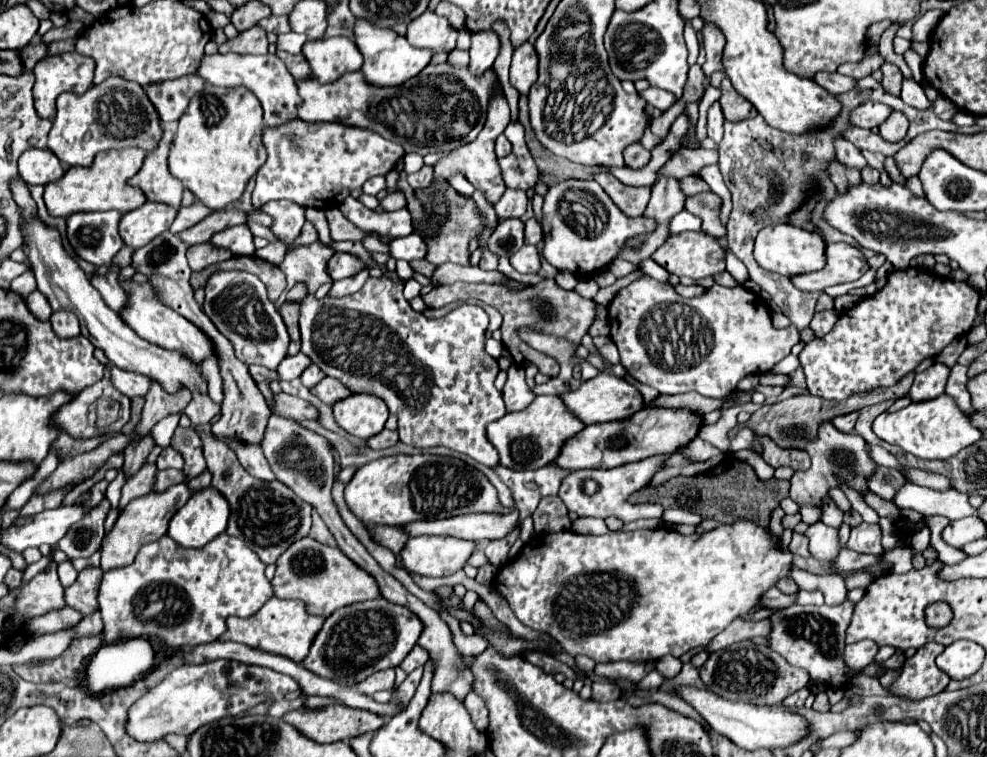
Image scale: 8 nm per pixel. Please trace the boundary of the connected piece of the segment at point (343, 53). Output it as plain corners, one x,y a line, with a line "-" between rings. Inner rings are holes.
349,37
305,41
303,55
321,83
331,83
347,71
359,71
363,65
363,55

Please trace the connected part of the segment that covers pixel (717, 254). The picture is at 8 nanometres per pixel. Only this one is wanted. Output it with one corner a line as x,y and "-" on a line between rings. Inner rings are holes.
707,233
671,235
651,257
671,275
703,279
725,271
725,255
719,241

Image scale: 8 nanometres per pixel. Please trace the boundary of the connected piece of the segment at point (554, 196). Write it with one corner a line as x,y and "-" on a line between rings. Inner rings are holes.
565,179
547,191
543,203
543,225
543,257
553,267
569,269
579,277
587,277
607,267
617,257
627,237
655,229
655,221
623,215
599,183
585,179

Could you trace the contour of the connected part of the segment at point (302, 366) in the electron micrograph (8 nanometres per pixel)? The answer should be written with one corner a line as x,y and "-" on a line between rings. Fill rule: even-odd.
297,353
297,355
287,355
281,363
279,363
279,367
277,367
277,371
279,371
279,375
281,375
281,381
293,381
293,379
297,379
297,377
301,377
301,373
307,369
311,365
311,359
307,357
307,355
303,355
303,353

